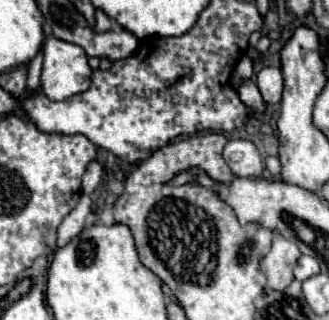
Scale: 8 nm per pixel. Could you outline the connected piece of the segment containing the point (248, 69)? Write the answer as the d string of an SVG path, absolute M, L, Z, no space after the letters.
M247 53L247 55L243 55L243 59L237 63L237 69L235 69L235 75L233 75L233 83L235 83L233 87L237 89L243 79L249 79L249 77L251 77L251 73L253 73L253 57Z

